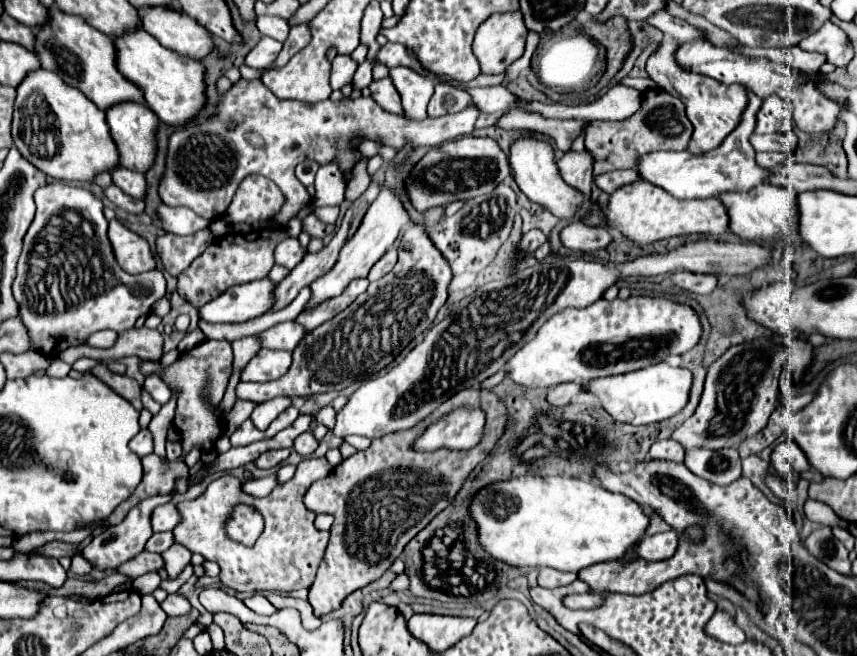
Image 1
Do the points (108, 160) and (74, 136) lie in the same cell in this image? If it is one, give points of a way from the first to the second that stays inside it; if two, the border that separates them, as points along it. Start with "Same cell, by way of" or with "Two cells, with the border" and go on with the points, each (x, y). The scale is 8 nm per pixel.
Same cell, by way of (88, 152)

